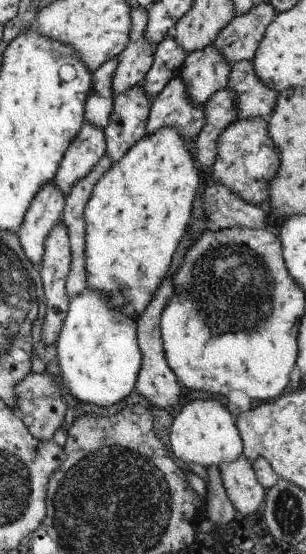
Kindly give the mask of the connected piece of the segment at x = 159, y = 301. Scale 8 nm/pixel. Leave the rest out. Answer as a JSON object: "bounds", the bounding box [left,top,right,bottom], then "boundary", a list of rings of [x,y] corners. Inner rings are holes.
{"bounds":[134,217,205,410],"boundary":[[[205,217],[194,219],[193,223],[190,224],[189,233],[186,231],[185,237],[181,240],[181,245],[176,247],[179,251],[177,257],[173,257],[172,264],[167,270],[166,276],[160,281],[158,288],[155,289],[151,299],[146,308],[138,315],[136,322],[136,342],[138,348],[140,349],[141,363],[139,371],[136,375],[136,380],[134,383],[135,391],[148,399],[153,405],[153,407],[158,407],[161,409],[169,410],[177,401],[177,396],[180,394],[179,383],[175,377],[172,369],[168,366],[166,362],[166,357],[163,351],[161,336],[160,336],[160,315],[165,307],[165,304],[170,300],[173,291],[172,277],[171,275],[178,269],[180,263],[182,262],[182,257],[187,251],[187,247],[191,245],[200,235],[201,231],[205,231]],[[189,235],[189,237],[187,237]]]}

